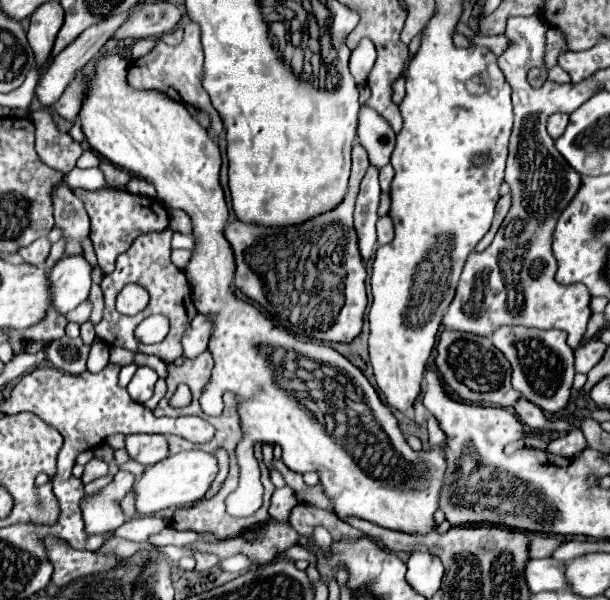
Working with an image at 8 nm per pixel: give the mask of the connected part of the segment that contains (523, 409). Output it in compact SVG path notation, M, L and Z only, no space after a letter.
M520 398L516 404L514 404L514 410L518 414L518 418L528 424L530 428L545 428L552 431L568 431L568 423L565 420L557 420L555 422L548 422L542 408L538 408L536 404L528 402L526 398Z

